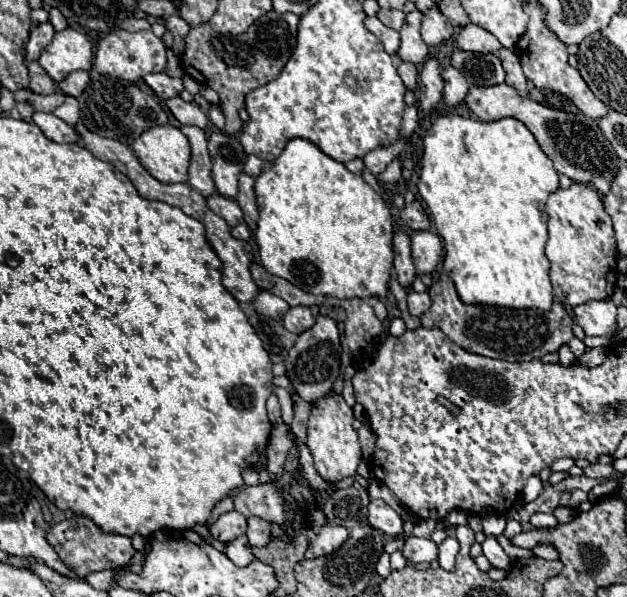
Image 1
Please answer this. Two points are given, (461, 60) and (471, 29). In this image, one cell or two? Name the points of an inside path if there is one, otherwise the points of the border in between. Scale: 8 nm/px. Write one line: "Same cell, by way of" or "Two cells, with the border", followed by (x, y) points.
Two cells, with the border (456, 46), (460, 47), (462, 50), (467, 50), (470, 52), (484, 54), (492, 53), (497, 55)

